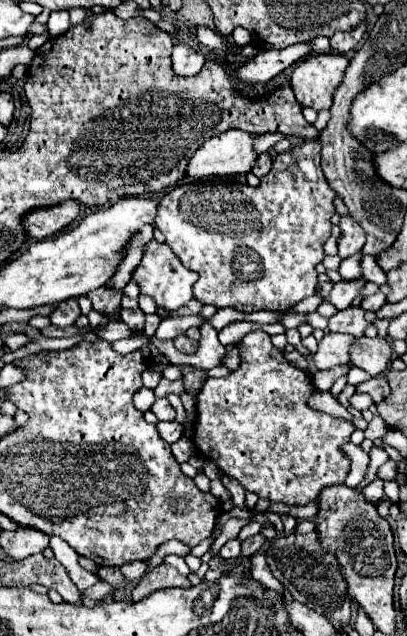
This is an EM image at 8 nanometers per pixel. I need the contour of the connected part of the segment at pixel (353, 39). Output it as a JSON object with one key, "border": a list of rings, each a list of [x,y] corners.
{"border":[[[365,22],[365,24],[359,24],[357,28],[353,28],[353,30],[349,30],[349,32],[337,32],[337,34],[331,38],[333,50],[337,50],[339,54],[347,54],[347,52],[355,50],[355,48],[359,46],[359,42],[363,40],[365,30],[367,30],[367,22]]]}

